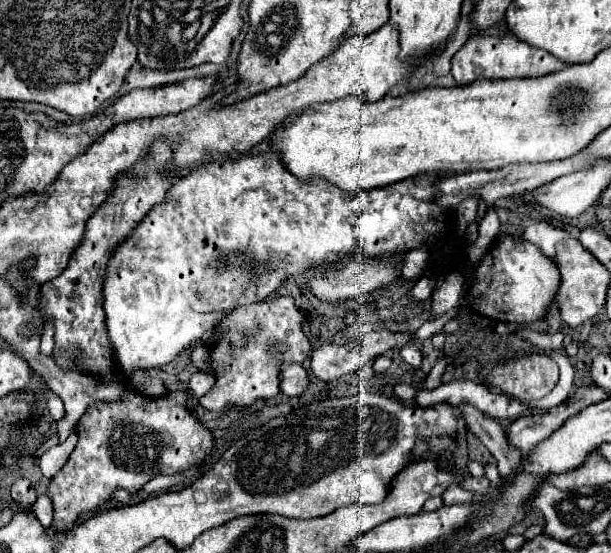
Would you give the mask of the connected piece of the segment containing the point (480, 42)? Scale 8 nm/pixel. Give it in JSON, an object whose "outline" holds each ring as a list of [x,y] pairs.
{"outline":[[[471,34],[471,38],[461,46],[453,56],[453,78],[457,86],[467,86],[475,80],[499,80],[499,78],[525,78],[525,76],[545,76],[557,70],[563,70],[567,64],[555,58],[553,54],[529,46],[523,40],[517,40],[513,34],[505,36],[481,36]]]}

